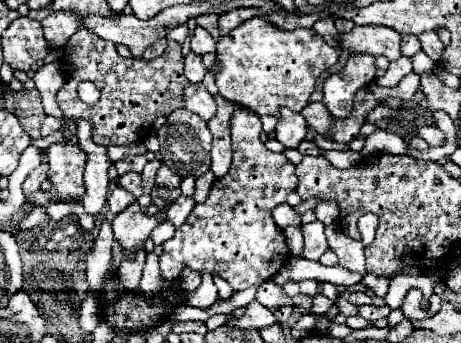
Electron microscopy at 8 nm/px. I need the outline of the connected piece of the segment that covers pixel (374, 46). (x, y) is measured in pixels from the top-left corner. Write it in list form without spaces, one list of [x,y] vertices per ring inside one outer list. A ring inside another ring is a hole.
[[[355,26],[349,34],[341,34],[341,48],[351,48],[353,52],[363,52],[371,56],[385,56],[387,60],[397,60],[401,34],[385,26]]]

